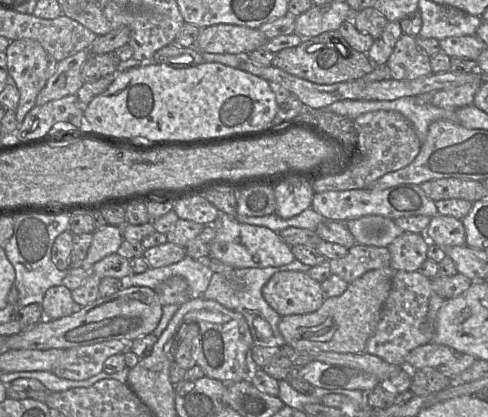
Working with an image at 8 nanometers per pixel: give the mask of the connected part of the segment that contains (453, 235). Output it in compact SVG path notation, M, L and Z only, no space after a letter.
M441 214L431 218L425 236L430 243L439 246L443 251L447 247L466 244L462 220Z

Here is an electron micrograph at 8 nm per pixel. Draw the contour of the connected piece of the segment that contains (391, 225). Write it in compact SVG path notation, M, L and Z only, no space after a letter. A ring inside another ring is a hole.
M368 215L345 222L357 244L387 247L403 234L395 221L380 215Z

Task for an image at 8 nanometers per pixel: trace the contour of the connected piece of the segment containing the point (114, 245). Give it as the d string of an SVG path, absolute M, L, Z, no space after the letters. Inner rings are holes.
M106 225L104 228L95 230L92 237L92 243L82 265L85 270L90 270L96 262L106 256L117 253L124 240L120 229L112 225Z

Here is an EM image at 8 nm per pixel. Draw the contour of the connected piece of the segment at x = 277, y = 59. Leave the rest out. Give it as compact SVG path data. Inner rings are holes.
M336 30L304 40L298 46L285 48L274 55L272 66L316 84L335 84L363 78L374 69L367 54L354 50Z

